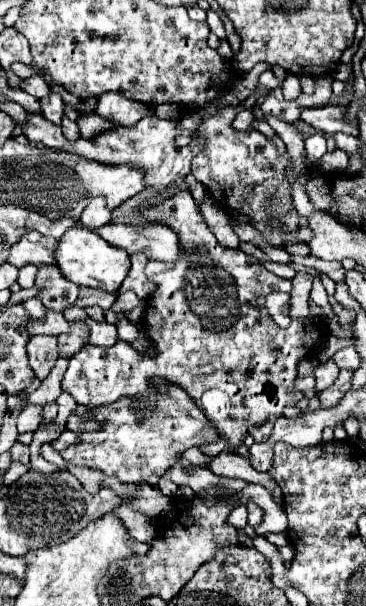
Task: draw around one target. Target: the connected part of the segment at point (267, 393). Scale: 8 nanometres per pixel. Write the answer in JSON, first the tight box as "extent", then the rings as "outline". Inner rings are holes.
{"extent":[62,192,322,452],"outline":[[[178,192],[160,206],[152,206],[152,210],[148,210],[148,218],[172,226],[180,234],[180,242],[184,246],[184,254],[176,262],[148,260],[146,264],[146,276],[154,280],[156,292],[148,298],[144,322],[156,356],[148,358],[124,340],[118,340],[110,348],[88,344],[70,358],[68,370],[62,378],[62,390],[70,392],[78,404],[102,406],[112,404],[122,396],[158,392],[156,380],[160,378],[164,382],[178,384],[188,392],[188,396],[204,410],[212,426],[218,430],[218,436],[228,442],[226,450],[234,452],[242,446],[246,434],[250,434],[256,442],[262,442],[272,432],[272,426],[276,418],[282,416],[282,410],[304,398],[304,394],[294,388],[298,362],[310,356],[310,344],[322,340],[322,324],[318,324],[316,318],[314,326],[312,318],[296,318],[288,328],[280,328],[266,310],[266,296],[272,292],[290,292],[290,280],[284,280],[250,262],[250,256],[238,248],[222,248],[200,216],[198,204],[190,192]]]}

